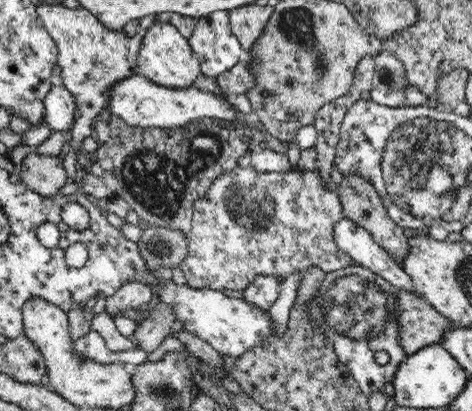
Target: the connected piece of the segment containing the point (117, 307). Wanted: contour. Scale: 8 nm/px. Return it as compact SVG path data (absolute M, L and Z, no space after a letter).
M128 282L117 289L115 295L106 298L106 312L111 318L114 314L125 315L129 309L139 309L141 305L149 303L153 297L151 286L143 285L141 282Z

